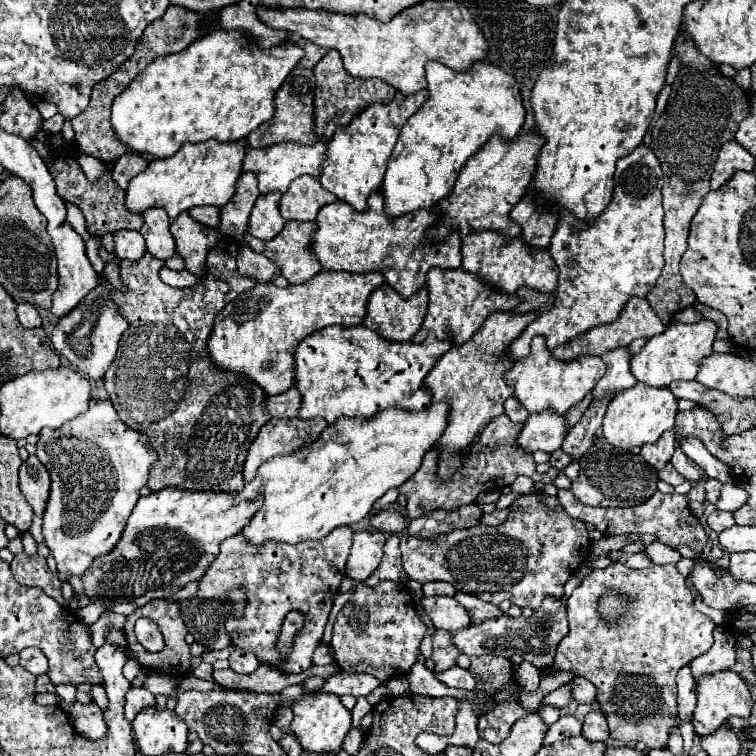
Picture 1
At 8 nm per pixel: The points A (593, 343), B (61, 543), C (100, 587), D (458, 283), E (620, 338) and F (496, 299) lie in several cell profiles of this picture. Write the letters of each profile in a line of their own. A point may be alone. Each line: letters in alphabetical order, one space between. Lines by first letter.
A E
B
C
D F

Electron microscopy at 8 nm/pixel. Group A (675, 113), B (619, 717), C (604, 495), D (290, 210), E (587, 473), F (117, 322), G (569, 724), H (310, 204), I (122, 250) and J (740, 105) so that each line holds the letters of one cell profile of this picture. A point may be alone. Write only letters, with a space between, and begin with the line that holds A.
A J
B
C E
D H
F
G
I

